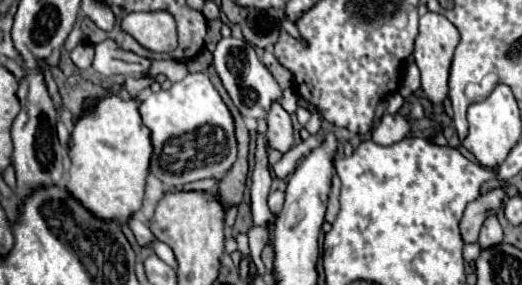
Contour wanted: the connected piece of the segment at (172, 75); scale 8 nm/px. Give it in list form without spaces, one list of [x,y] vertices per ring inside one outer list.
[[[161,58],[161,60],[151,60],[151,66],[149,66],[149,72],[147,74],[141,74],[141,76],[159,76],[159,74],[165,74],[171,82],[179,82],[187,76],[187,66],[183,62],[177,62],[173,58]]]

